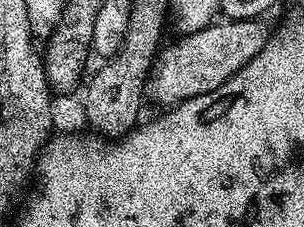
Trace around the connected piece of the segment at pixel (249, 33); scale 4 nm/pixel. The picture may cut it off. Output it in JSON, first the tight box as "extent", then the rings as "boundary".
{"extent":[148,19,272,109],"boundary":[[[226,19],[215,21],[210,26],[183,34],[176,43],[167,42],[159,50],[154,65],[148,76],[148,95],[156,102],[163,103],[163,108],[169,109],[175,103],[183,103],[186,99],[200,97],[204,93],[212,93],[224,85],[256,53],[260,53],[270,40],[272,27],[256,19]]]}

